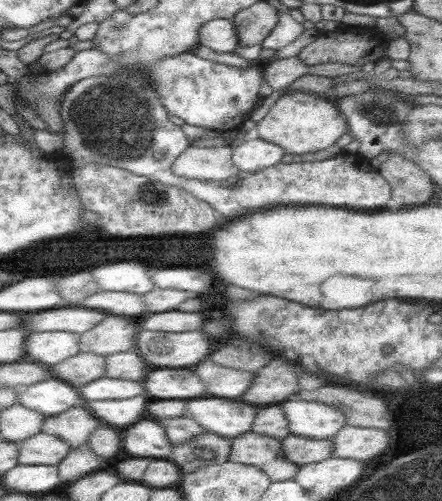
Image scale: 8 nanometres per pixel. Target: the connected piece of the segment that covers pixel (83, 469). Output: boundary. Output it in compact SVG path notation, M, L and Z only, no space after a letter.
M84 444L76 449L70 449L69 453L66 453L65 457L55 465L55 468L61 481L75 481L99 469L101 463L103 461Z

